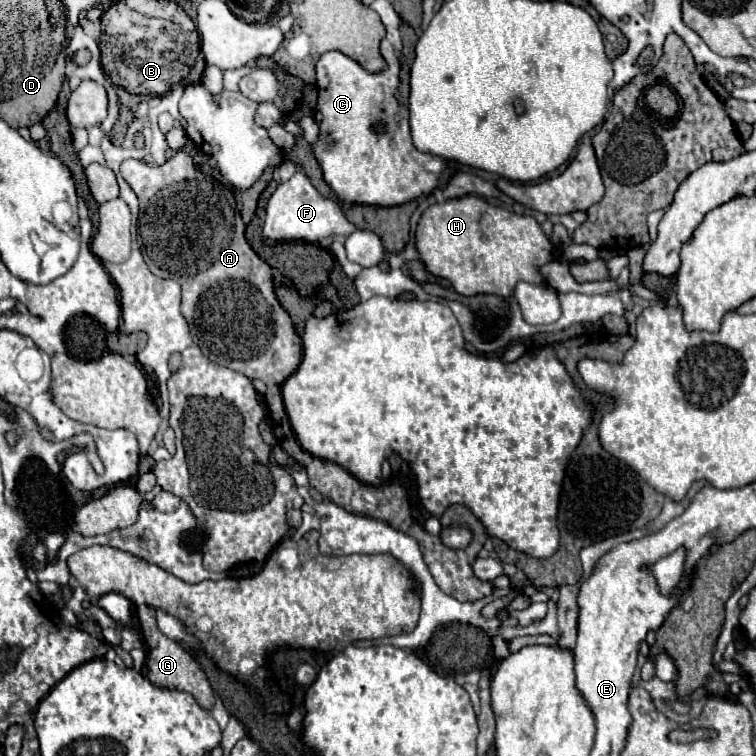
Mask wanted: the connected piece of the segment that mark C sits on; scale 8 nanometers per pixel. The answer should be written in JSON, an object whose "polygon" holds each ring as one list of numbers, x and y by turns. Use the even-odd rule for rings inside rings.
{"polygon":[[382,40,382,56,388,68,380,74,366,72,358,62,342,52,326,52,316,62,318,80,318,110,322,112,320,128,334,138,332,146,312,146,314,156,322,168,324,180,346,204,366,206,400,206,430,194,438,186,438,176,428,172,426,162,434,160,432,154,418,152,410,138,408,108,398,104,394,90,398,88,400,62,392,44],[384,122,386,132,376,134,374,124]]}

